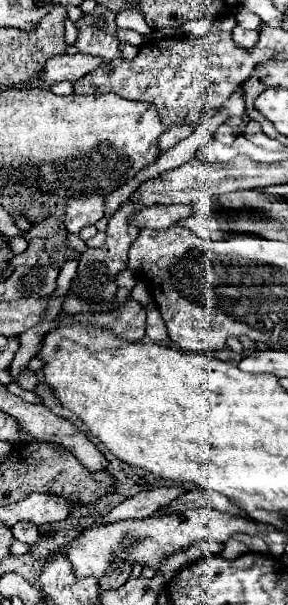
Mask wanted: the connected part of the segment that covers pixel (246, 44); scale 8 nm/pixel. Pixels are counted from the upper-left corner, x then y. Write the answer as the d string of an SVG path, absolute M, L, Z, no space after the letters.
M240 26L235 27L232 31L232 38L239 45L239 47L243 47L249 49L257 43L259 39L259 32L255 30L244 29Z

